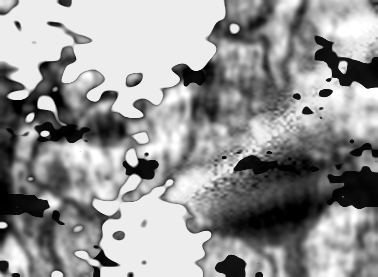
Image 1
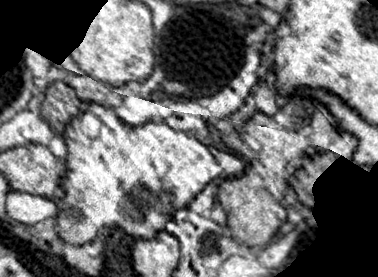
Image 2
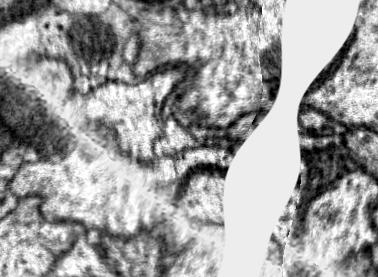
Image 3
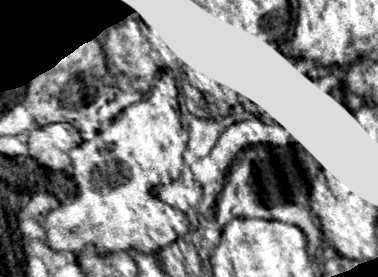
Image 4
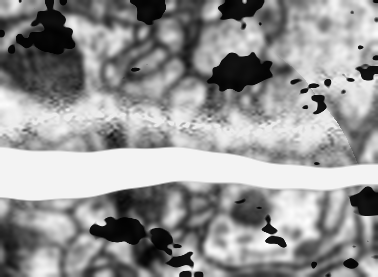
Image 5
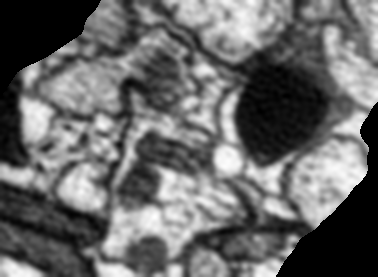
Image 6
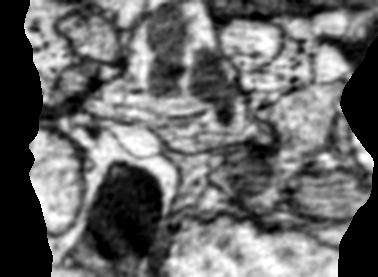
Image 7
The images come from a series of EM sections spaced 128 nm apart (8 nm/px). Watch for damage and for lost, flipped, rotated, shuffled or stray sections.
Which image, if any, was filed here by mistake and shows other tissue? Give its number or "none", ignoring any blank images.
5

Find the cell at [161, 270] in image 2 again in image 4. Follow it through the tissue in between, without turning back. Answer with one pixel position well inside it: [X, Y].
[49, 147]

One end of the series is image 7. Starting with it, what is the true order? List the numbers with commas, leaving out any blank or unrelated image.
7, 6, 1, 2, 4, 3

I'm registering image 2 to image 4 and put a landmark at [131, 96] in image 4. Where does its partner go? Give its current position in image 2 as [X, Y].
[212, 195]

